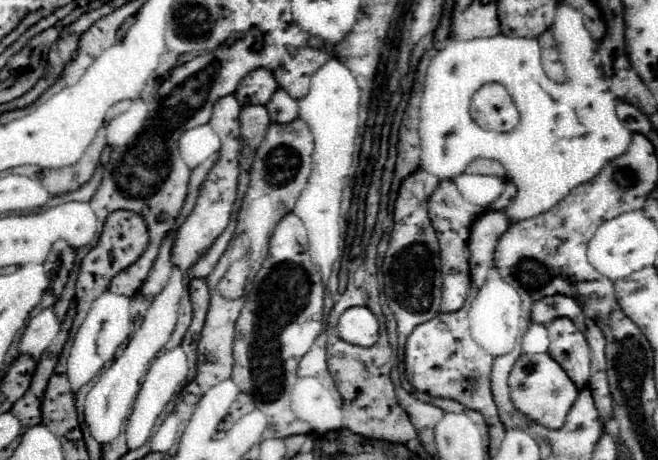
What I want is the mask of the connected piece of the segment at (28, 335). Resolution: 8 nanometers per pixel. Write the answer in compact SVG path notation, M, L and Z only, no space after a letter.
M52 308L42 310L38 316L34 316L28 322L28 326L18 342L18 356L28 354L30 358L34 358L38 362L40 356L50 346L50 342L56 338L58 328L60 328L60 320L56 318L54 310Z

